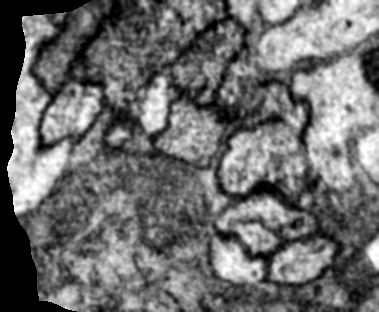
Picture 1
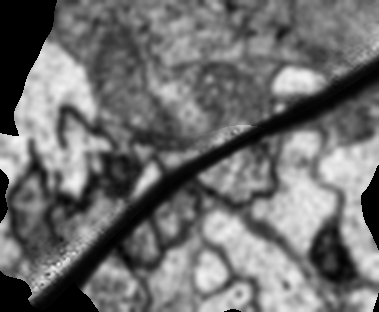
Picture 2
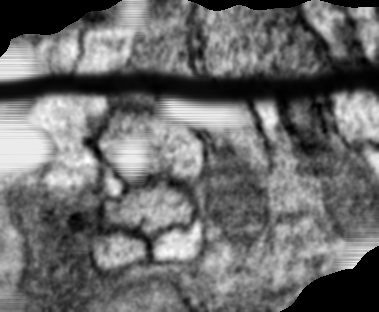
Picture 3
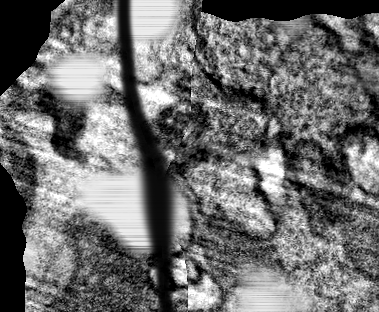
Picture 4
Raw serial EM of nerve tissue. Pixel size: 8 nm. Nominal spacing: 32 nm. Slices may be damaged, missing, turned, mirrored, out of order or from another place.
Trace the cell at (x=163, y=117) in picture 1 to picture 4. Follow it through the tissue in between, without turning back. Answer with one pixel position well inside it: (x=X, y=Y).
(x=271, y=164)

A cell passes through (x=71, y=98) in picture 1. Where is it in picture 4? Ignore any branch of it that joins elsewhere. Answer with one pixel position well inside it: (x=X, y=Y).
(x=373, y=167)

